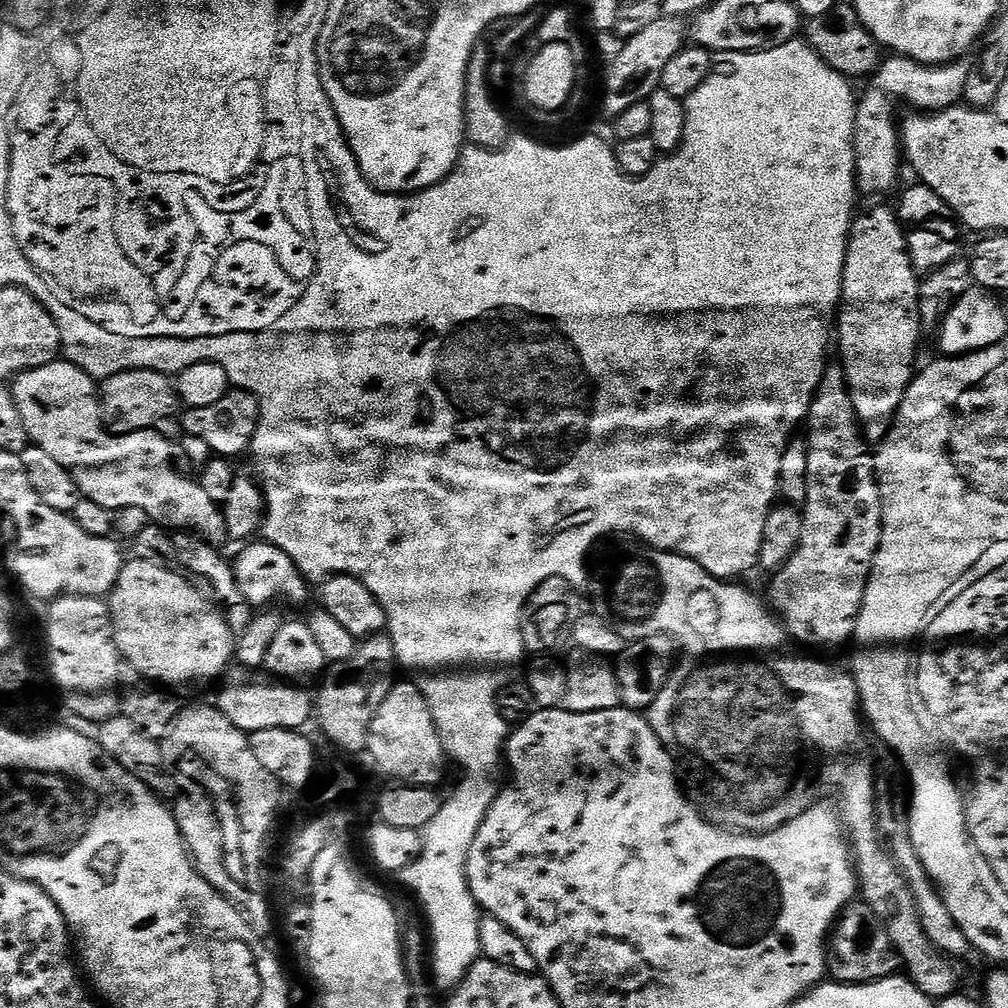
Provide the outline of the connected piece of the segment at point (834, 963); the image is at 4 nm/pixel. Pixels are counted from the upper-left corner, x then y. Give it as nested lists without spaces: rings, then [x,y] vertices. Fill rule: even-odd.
[[[863,902],[847,904],[830,933],[831,979],[838,984],[873,984],[875,980],[897,975],[901,968],[900,952],[886,926],[873,917],[872,907]]]

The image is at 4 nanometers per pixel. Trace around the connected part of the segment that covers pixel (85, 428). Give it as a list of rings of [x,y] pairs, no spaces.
[[[57,358],[46,366],[38,366],[15,377],[10,387],[18,414],[22,414],[22,422],[28,431],[29,441],[37,448],[47,450],[55,460],[62,462],[62,466],[66,466],[66,470],[70,470],[70,474],[74,474],[83,499],[93,500],[98,502],[98,506],[113,510],[138,506],[138,510],[146,510],[151,523],[169,530],[195,533],[215,546],[228,540],[221,505],[213,502],[192,476],[184,476],[176,469],[172,462],[173,445],[168,445],[167,438],[160,430],[151,428],[123,434],[109,431],[102,423],[97,381],[86,375],[79,366]]]

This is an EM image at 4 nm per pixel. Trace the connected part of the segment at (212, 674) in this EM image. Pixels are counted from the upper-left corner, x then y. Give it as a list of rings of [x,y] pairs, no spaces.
[[[132,558],[125,563],[122,574],[110,593],[116,648],[127,667],[157,685],[208,684],[211,680],[218,679],[228,667],[233,667],[237,637],[228,625],[225,613],[192,585],[193,581],[187,575],[172,571],[176,570],[149,560]]]

